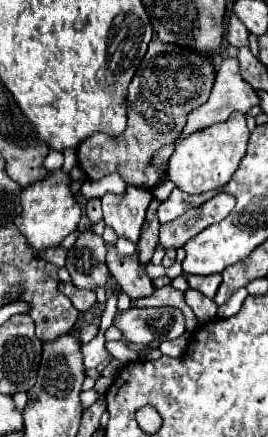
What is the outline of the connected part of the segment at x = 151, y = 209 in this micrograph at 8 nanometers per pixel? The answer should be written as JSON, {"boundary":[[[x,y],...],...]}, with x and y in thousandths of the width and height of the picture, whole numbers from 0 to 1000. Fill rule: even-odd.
{"boundary":[[[575,453],[552,471],[552,485],[545,485],[545,508],[530,517],[530,540],[522,540],[522,554],[515,554],[515,590],[522,600],[560,600],[567,581],[575,581],[575,568],[590,558],[590,522],[597,522],[597,508],[590,508],[590,494],[582,494],[582,476],[590,476],[590,458]]]}

